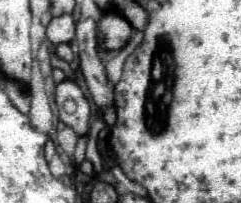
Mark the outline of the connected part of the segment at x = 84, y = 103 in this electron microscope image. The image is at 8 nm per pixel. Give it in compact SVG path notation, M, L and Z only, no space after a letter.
M63 80L55 88L59 120L75 130L77 136L87 136L91 122L91 106L75 80Z

